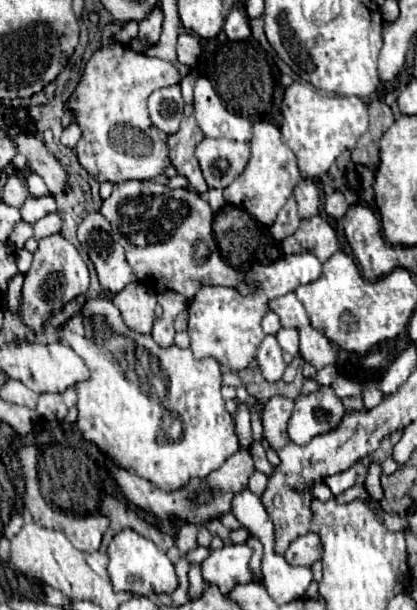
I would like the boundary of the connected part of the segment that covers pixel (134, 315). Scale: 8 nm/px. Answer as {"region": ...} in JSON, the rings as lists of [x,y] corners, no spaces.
{"region":[[[134,282],[126,286],[120,294],[116,294],[114,304],[122,312],[124,322],[140,334],[150,334],[154,324],[154,308],[156,308],[156,294],[148,290],[144,284]]]}

